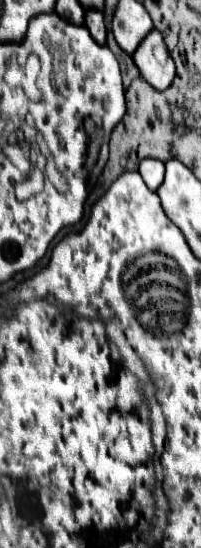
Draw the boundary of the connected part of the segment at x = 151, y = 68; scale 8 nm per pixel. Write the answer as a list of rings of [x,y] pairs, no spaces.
[[[155,29],[141,41],[133,53],[133,61],[139,67],[141,77],[157,91],[165,91],[173,83],[175,63],[169,57],[163,37]]]

